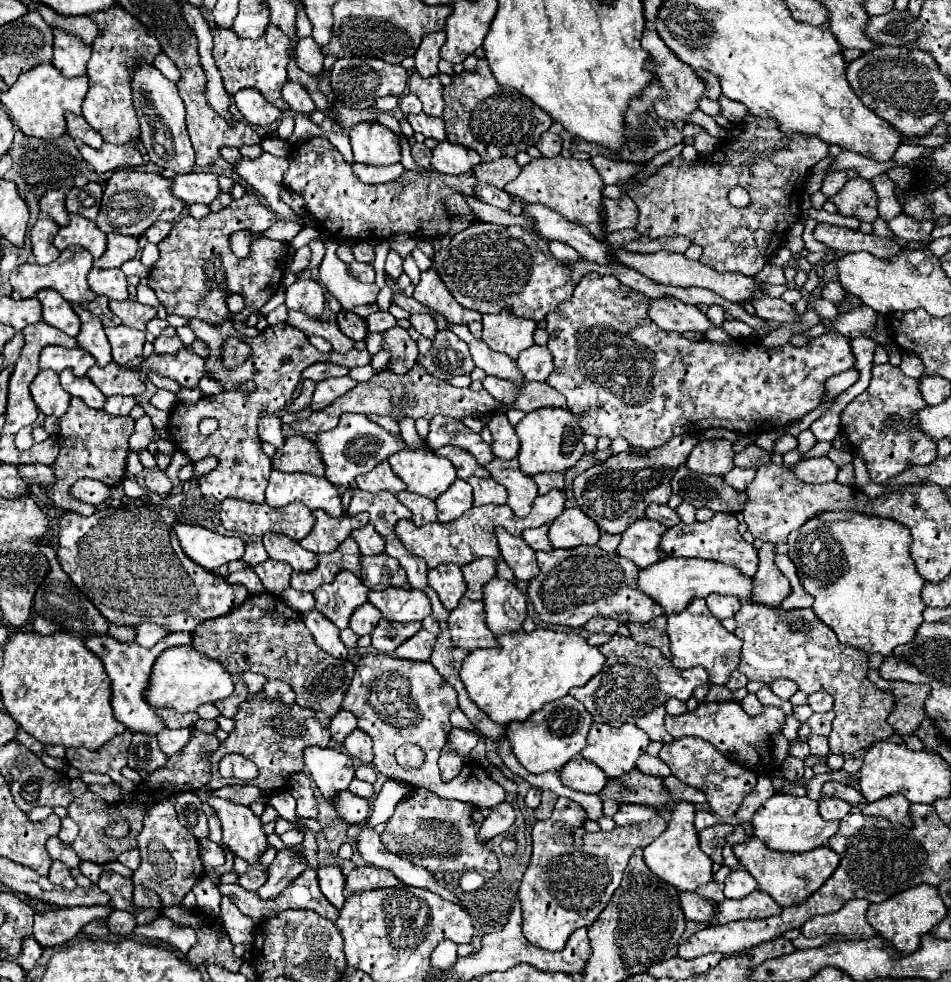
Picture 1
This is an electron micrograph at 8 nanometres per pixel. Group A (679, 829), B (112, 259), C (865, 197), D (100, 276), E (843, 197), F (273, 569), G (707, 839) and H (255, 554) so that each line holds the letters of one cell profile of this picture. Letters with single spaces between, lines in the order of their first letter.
A
B
C E
D
F
G
H

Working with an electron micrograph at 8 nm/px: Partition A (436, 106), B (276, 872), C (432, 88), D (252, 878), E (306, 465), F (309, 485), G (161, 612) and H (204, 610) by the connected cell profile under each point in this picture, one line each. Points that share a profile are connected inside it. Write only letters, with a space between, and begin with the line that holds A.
A C
B
D
E
F
G H

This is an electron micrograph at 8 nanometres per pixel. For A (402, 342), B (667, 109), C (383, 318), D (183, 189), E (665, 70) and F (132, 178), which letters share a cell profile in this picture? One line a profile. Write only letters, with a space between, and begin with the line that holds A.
A
B E
C
D
F

